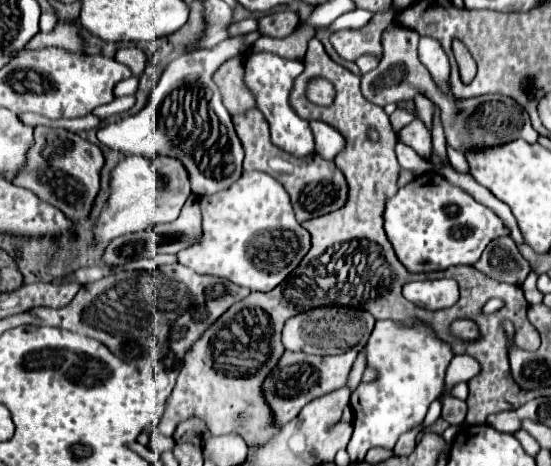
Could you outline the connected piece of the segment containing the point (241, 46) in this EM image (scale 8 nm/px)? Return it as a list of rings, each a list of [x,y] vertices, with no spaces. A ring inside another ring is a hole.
[[[253,31],[228,37],[212,49],[196,49],[180,55],[164,69],[148,99],[148,105],[136,115],[122,117],[116,123],[102,127],[98,131],[98,139],[122,155],[140,155],[148,159],[166,155],[178,159],[188,171],[194,195],[212,195],[228,189],[228,185],[232,185],[242,173],[244,149],[238,143],[232,119],[220,101],[220,93],[212,81],[212,75],[226,59],[244,53],[258,37],[260,33]],[[208,111],[218,117],[218,125],[204,125]]]

